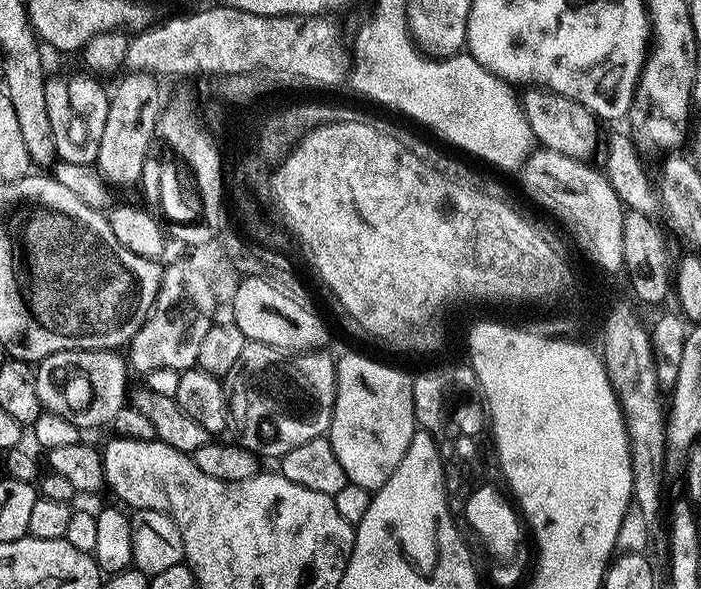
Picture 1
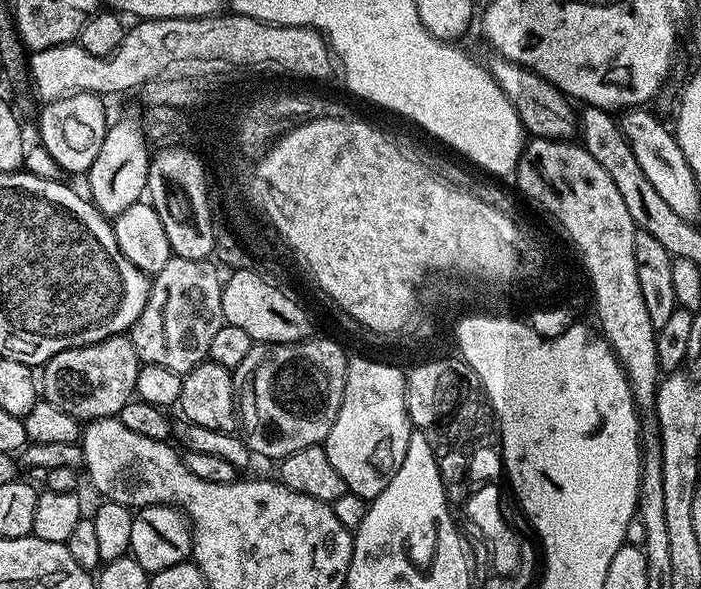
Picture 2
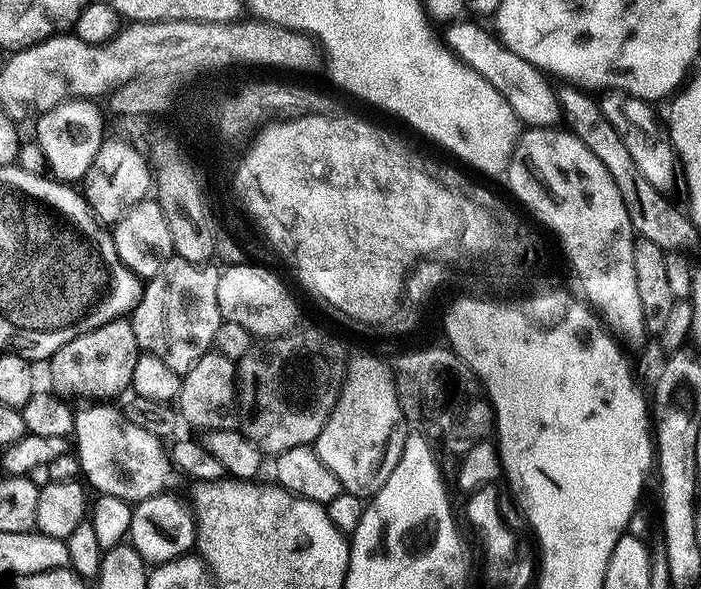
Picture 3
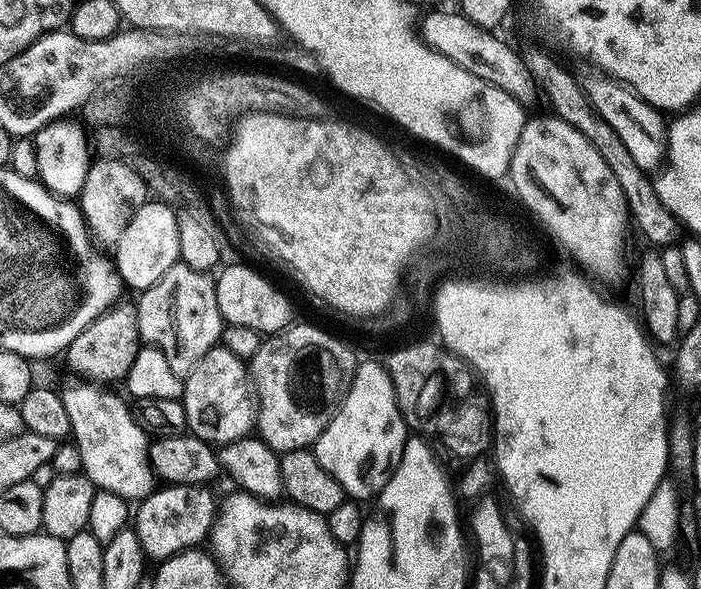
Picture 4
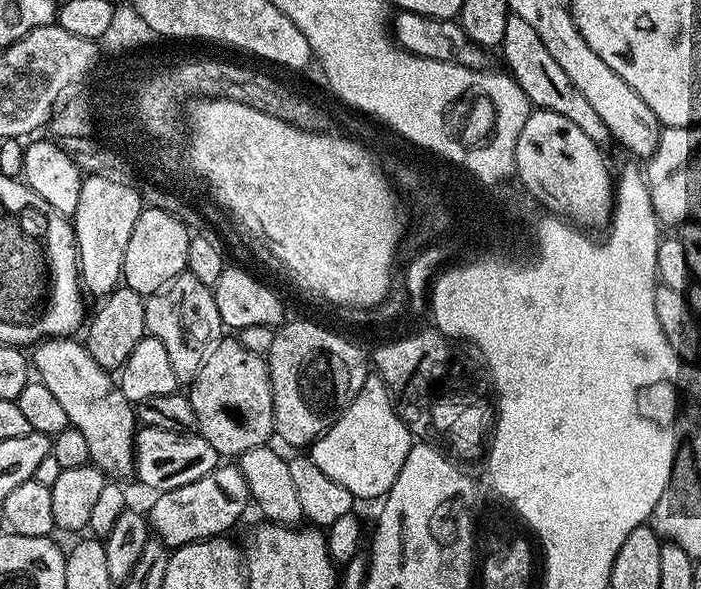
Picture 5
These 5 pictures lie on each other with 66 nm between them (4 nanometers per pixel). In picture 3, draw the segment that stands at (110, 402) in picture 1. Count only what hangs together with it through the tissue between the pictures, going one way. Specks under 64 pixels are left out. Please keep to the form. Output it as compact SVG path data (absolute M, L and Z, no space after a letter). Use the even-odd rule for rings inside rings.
M131 319L111 320L86 334L78 334L66 346L62 346L47 361L48 376L52 379L51 391L65 398L88 396L92 402L108 402L119 392L128 392L134 378L134 366L142 350L138 338L134 338Z

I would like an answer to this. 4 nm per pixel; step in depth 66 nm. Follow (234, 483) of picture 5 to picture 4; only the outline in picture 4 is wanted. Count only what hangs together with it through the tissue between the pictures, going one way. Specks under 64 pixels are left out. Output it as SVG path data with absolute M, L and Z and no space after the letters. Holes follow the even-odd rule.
M170 484L157 487L139 501L140 509L134 512L134 527L138 542L142 542L145 557L159 562L176 556L188 548L203 545L209 539L212 524L218 515L218 501L208 486Z

